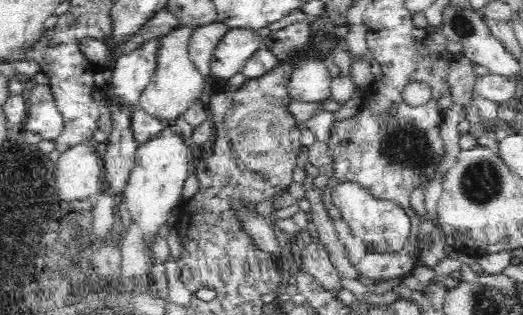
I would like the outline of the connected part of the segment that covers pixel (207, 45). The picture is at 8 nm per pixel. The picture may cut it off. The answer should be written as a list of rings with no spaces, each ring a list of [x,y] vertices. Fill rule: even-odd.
[[[215,21],[196,27],[191,32],[189,43],[187,43],[187,54],[203,77],[211,75],[210,57],[213,56],[213,51],[229,30],[229,26]]]

